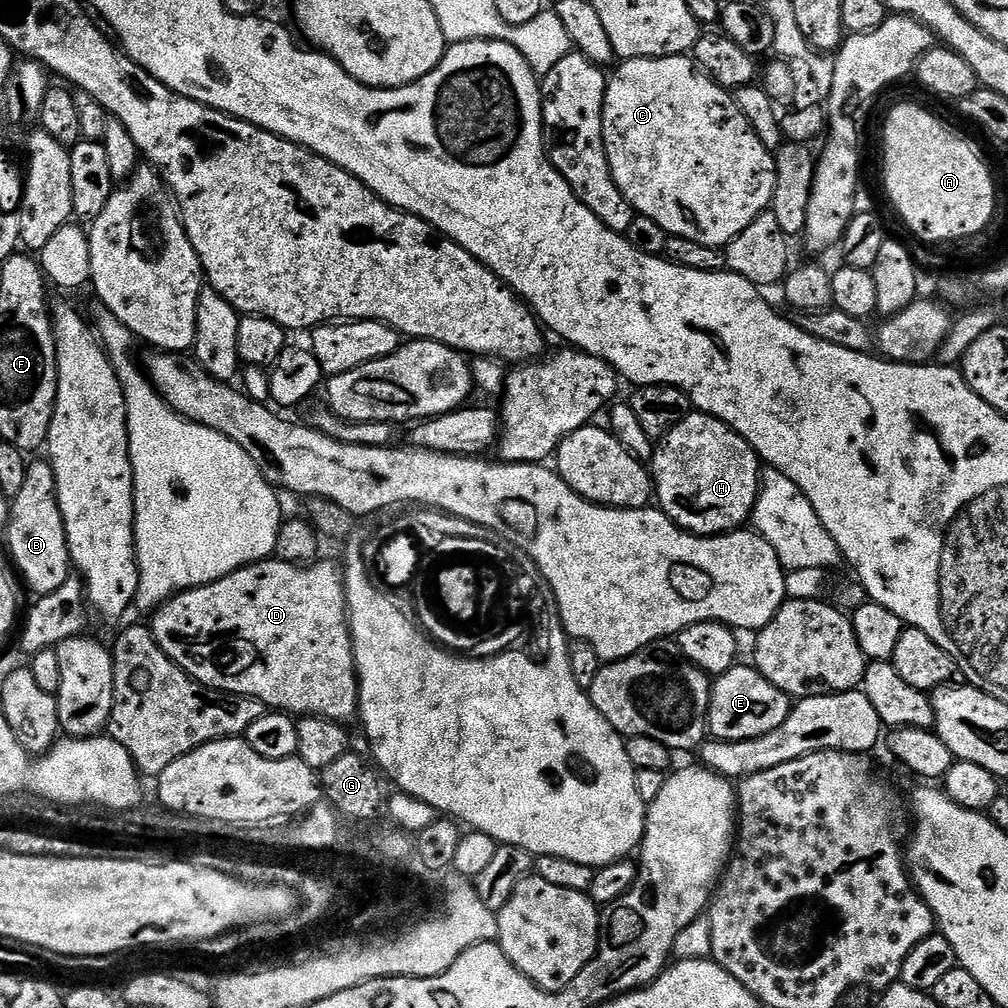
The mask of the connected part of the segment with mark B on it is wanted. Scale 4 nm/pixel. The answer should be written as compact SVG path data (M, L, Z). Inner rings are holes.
M29 463L26 483L17 496L11 497L6 525L12 560L16 563L17 570L24 575L25 582L40 596L58 590L58 586L62 586L62 582L66 582L70 574L68 543L64 519L60 513L60 503L56 497L54 470L51 463L43 463Z

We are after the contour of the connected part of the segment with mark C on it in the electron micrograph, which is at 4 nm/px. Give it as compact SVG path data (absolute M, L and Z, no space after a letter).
M687 55L625 60L619 66L621 68L616 73L611 73L604 95L604 145L618 190L622 190L622 194L639 215L654 218L654 222L658 222L658 226L662 226L662 230L669 236L690 238L690 242L723 249L735 236L742 234L742 230L746 230L746 226L750 226L750 222L754 222L758 214L769 211L776 181L775 155L758 138L758 134L752 129L752 123L744 117L736 104L735 95L729 89L715 84Z

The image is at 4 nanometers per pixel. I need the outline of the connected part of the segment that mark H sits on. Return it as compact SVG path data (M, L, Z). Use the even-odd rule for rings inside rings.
M693 410L655 445L650 475L655 503L679 528L696 536L722 536L751 521L760 493L762 461L731 426Z

